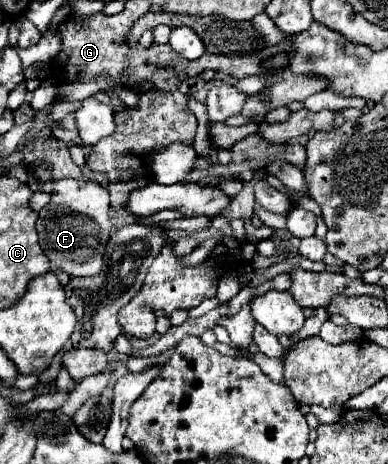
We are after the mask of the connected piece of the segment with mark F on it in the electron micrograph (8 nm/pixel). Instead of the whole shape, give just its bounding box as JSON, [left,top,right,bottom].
[37,180,109,276]

